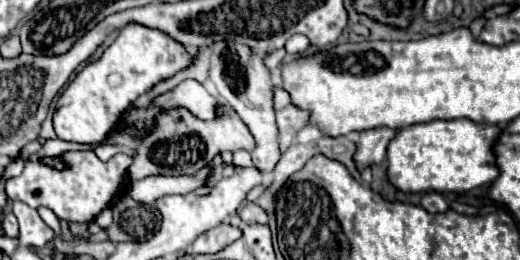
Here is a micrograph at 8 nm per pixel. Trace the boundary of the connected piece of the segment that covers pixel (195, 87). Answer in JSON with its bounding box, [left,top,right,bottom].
[123,79,217,133]

